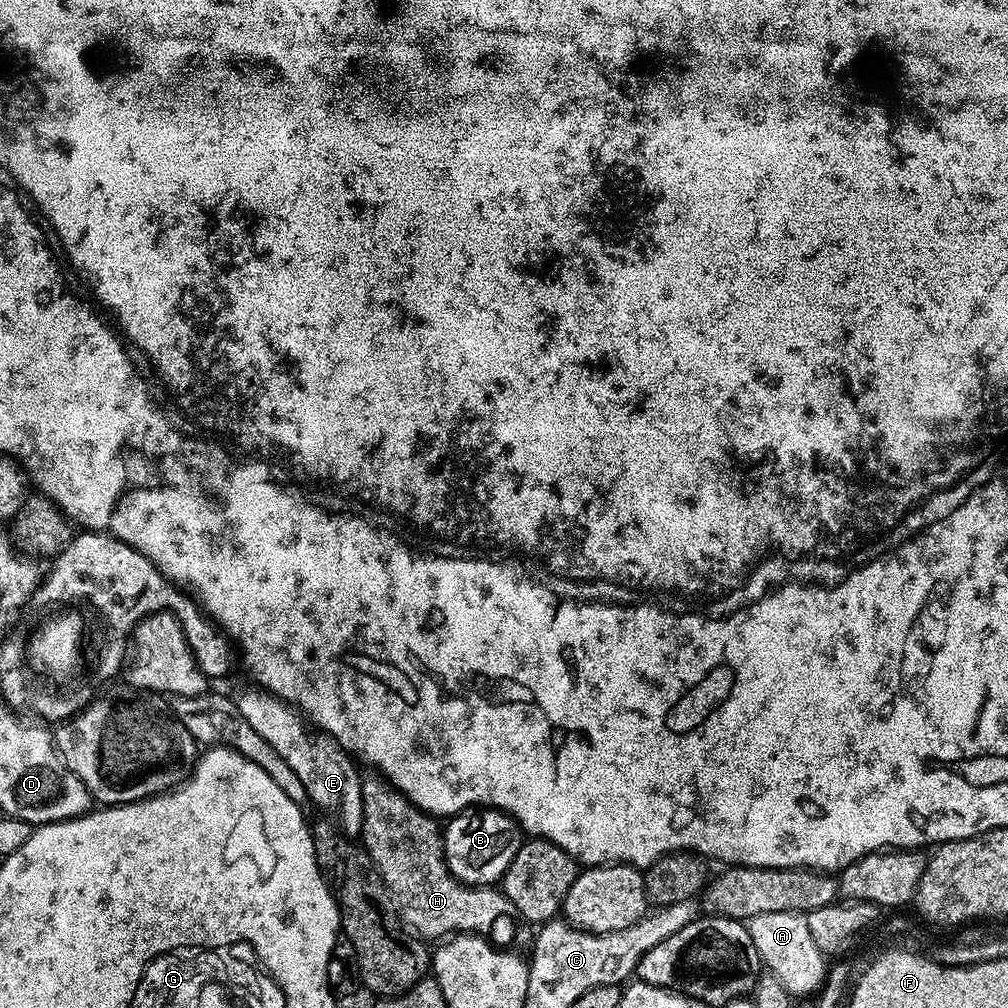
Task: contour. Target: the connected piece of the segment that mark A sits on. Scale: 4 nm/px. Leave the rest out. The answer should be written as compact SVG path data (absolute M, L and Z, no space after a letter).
M770 912L747 917L748 933L754 938L756 951L760 953L767 971L775 972L782 986L793 997L807 997L824 983L826 975L825 953L814 946L810 926L806 926L803 912Z

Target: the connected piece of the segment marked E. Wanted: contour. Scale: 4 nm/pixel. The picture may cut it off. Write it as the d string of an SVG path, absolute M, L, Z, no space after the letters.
M253 689L244 691L234 700L241 714L239 717L269 742L282 758L286 758L287 765L298 778L302 778L302 784L306 786L313 805L334 810L338 814L336 818L340 827L348 835L361 831L364 826L364 799L361 792L363 779L353 764L353 757L335 739L317 730L291 703L267 689Z

